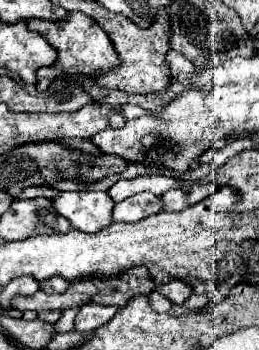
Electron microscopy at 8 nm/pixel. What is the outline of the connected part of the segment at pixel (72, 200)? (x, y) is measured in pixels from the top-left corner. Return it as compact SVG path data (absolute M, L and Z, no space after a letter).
M73 191L59 193L51 199L57 213L71 221L83 233L95 233L113 223L113 201L105 191Z

